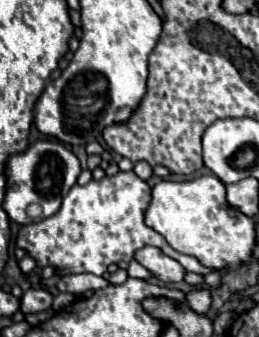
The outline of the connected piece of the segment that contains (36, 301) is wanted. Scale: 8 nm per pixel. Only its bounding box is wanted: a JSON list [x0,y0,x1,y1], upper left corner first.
[21,290,53,314]

